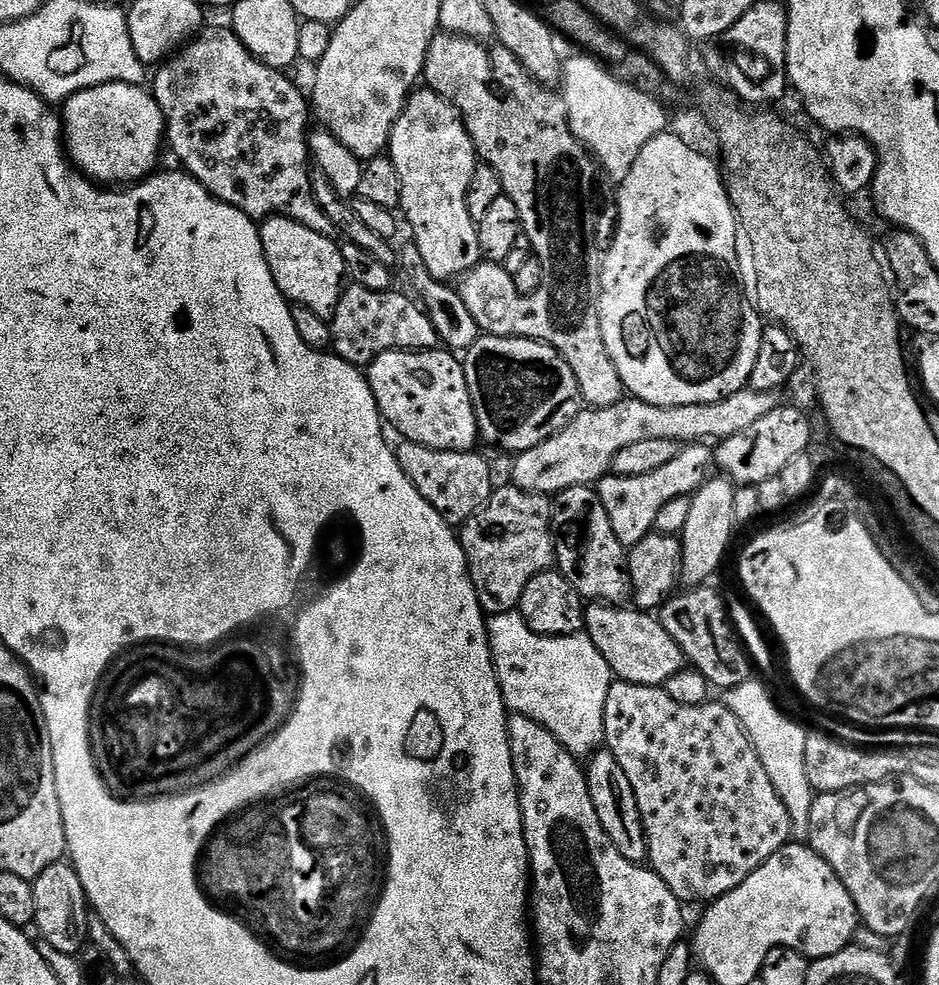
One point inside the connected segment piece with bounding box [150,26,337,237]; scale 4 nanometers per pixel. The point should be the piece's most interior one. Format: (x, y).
(240, 127)

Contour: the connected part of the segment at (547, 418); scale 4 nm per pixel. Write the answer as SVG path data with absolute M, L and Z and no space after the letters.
M480 334L474 346L463 353L462 363L480 440L492 448L501 448L504 452L512 452L511 454L530 450L538 446L538 442L546 442L546 438L558 434L582 410L584 396L580 393L578 378L574 378L574 370L570 370L566 358L562 358L558 349L541 341L518 336Z

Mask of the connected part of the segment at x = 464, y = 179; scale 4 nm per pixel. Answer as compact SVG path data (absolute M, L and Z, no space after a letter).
M427 86L413 91L398 122L394 122L394 130L386 152L392 157L398 170L398 178L402 178L399 211L402 216L404 212L409 226L412 227L410 236L416 242L423 261L426 262L426 269L436 280L455 281L471 268L475 268L482 260L476 233L477 221L472 220L470 210L466 210L466 190L470 186L470 178L476 169L478 157L459 110L449 100L442 98Z

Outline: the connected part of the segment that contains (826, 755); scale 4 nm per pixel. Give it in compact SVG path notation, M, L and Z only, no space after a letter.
M808 732L806 738L806 779L813 793L841 792L847 788L857 788L867 784L877 784L883 780L900 778L908 772L908 752L867 752L852 744L843 744L824 732Z

